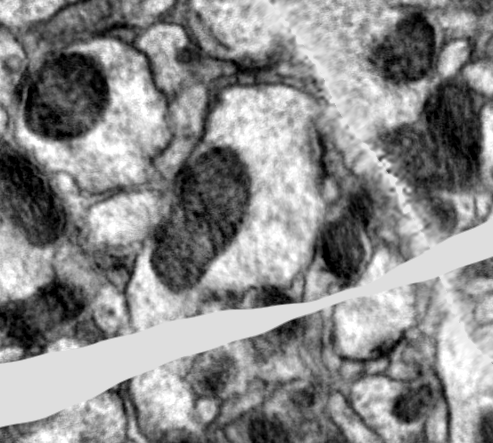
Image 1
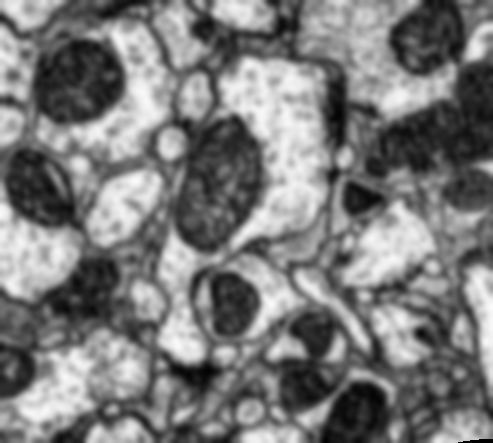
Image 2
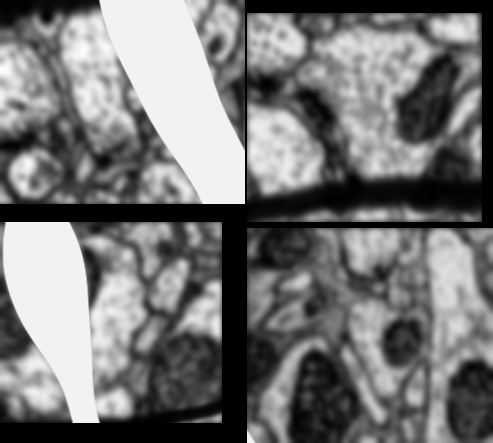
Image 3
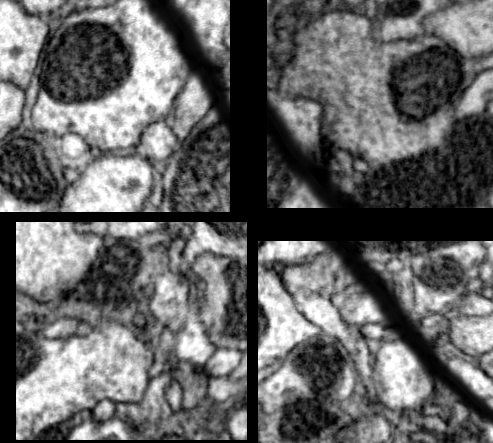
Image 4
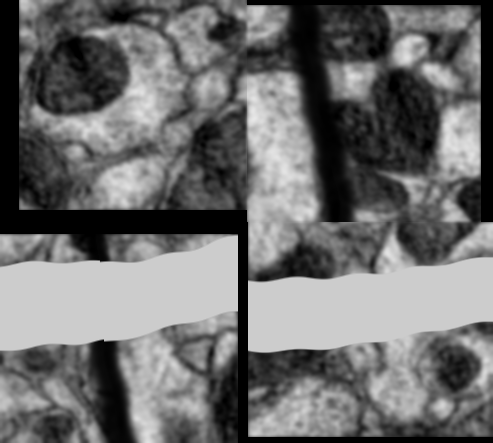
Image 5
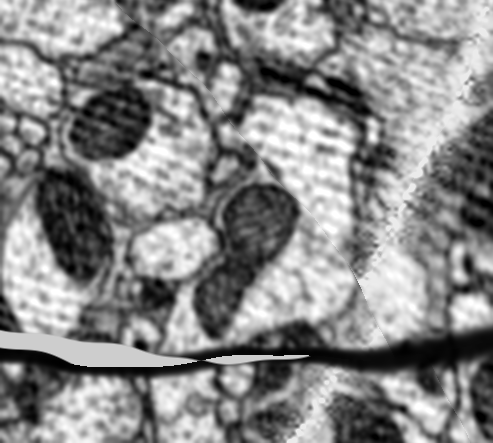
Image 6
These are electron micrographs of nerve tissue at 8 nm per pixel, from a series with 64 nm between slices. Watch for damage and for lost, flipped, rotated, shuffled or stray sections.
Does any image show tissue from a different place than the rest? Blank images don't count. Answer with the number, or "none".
none

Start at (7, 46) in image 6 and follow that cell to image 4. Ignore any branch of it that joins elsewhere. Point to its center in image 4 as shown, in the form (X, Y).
(15, 42)

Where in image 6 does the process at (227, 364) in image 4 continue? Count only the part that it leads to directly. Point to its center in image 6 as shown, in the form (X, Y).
(229, 410)

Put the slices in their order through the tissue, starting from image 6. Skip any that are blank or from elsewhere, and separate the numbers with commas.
6, 3, 1, 5, 2, 4

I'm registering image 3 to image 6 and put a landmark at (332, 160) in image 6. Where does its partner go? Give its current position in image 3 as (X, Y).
(311, 172)

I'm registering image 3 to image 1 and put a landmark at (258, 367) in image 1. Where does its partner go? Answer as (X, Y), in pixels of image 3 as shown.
(252, 291)

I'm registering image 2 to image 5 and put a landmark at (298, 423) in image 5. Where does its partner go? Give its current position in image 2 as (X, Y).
(90, 374)

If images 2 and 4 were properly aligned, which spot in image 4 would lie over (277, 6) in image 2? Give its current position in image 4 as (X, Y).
(279, 39)

